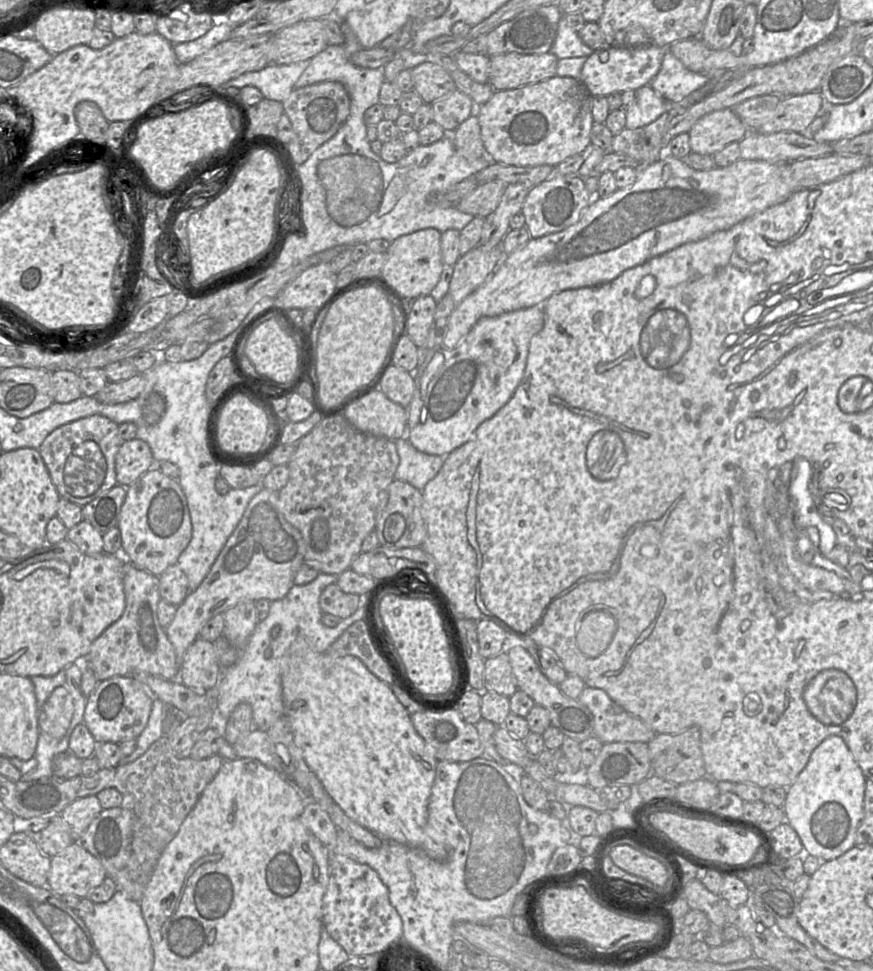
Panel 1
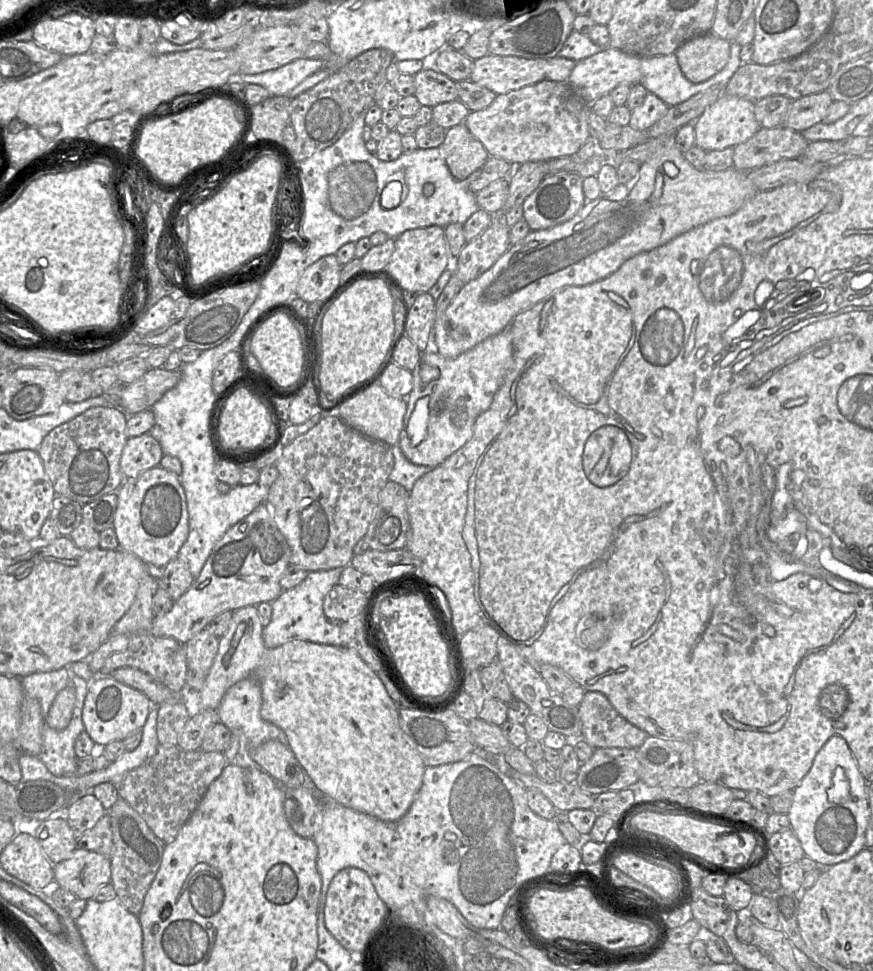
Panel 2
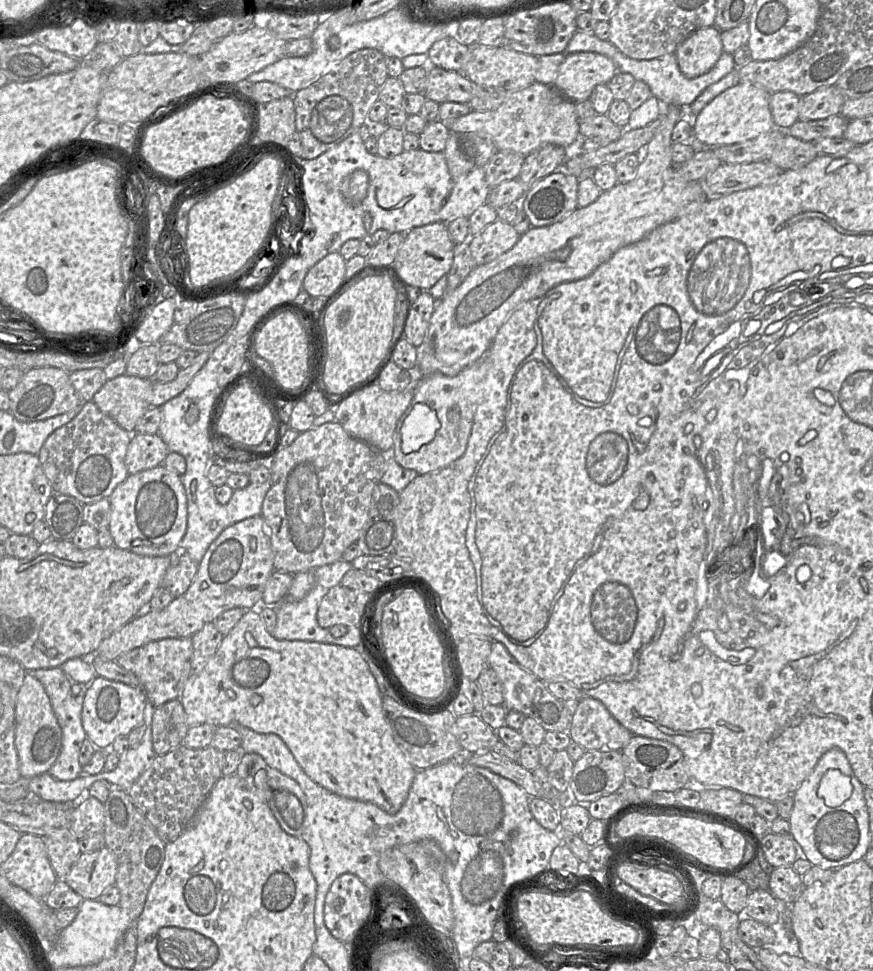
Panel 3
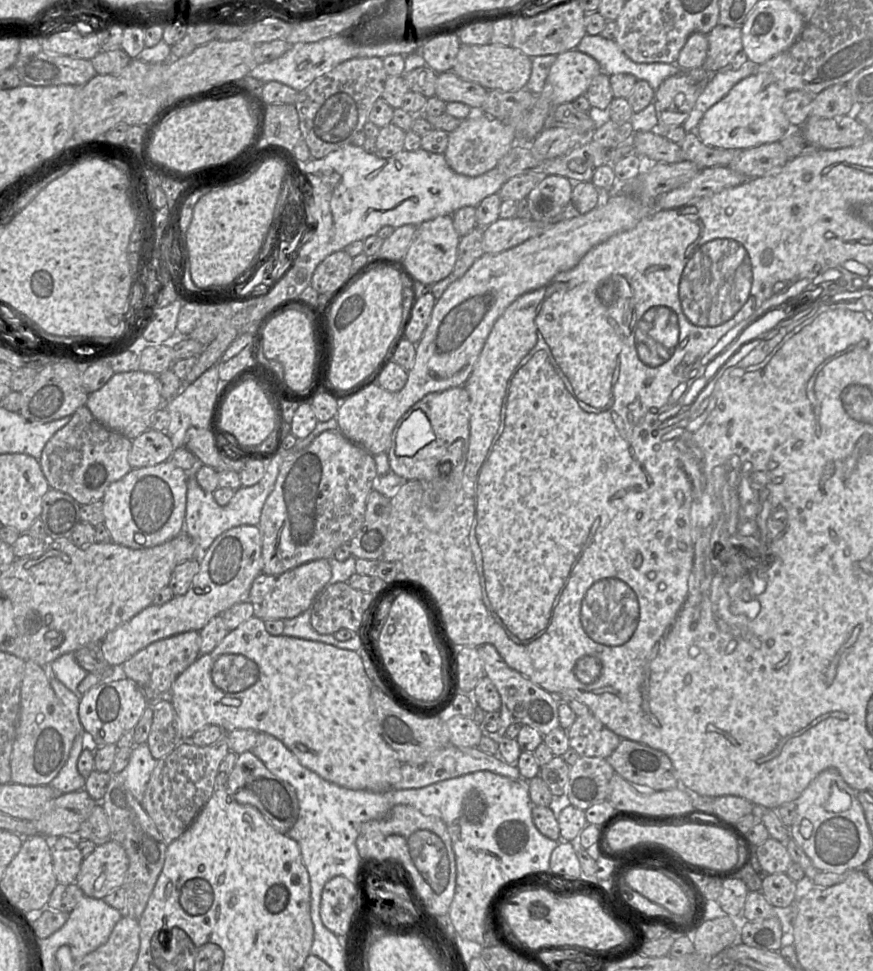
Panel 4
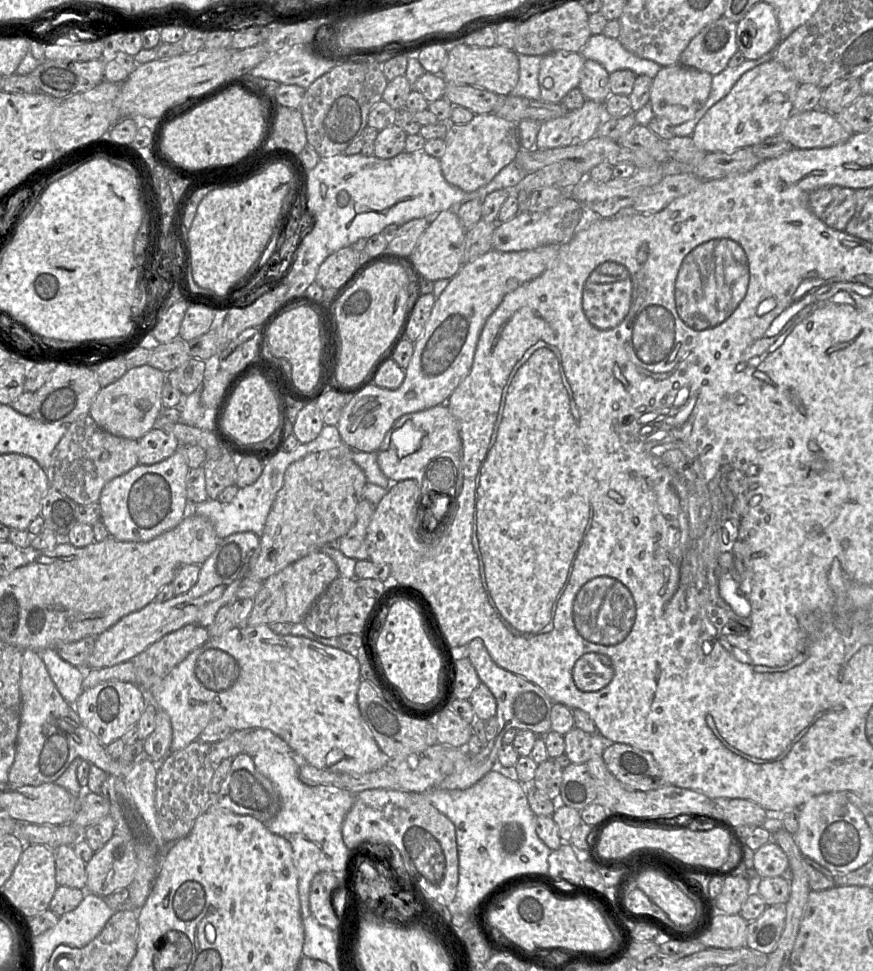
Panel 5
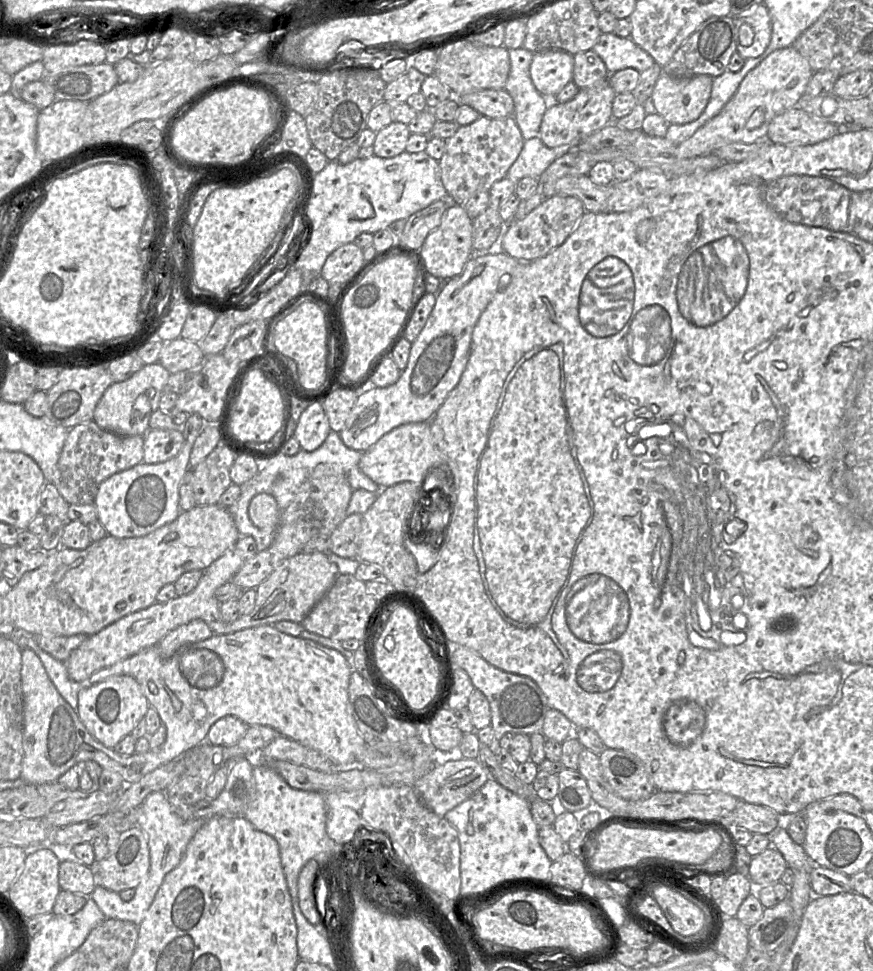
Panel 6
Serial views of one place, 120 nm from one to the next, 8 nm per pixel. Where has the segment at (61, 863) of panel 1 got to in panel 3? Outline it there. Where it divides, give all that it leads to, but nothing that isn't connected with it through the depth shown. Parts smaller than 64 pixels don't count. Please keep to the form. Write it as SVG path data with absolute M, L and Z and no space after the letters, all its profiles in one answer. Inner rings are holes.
M106 846L90 853L82 853L72 865L65 882L83 899L98 898L116 883L117 862Z

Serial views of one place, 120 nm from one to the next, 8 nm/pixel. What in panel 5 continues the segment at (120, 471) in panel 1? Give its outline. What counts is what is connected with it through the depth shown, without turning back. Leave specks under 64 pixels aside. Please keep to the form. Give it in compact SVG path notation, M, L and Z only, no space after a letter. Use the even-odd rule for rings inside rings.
M152 428L138 440L138 463L151 465L173 455L180 444L173 435Z

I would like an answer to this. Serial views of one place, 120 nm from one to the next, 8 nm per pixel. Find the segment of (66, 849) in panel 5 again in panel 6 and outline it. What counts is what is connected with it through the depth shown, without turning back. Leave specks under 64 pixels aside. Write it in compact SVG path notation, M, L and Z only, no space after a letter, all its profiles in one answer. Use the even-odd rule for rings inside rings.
M74 859L64 860L59 866L59 885L61 890L89 897L96 888L93 868Z

